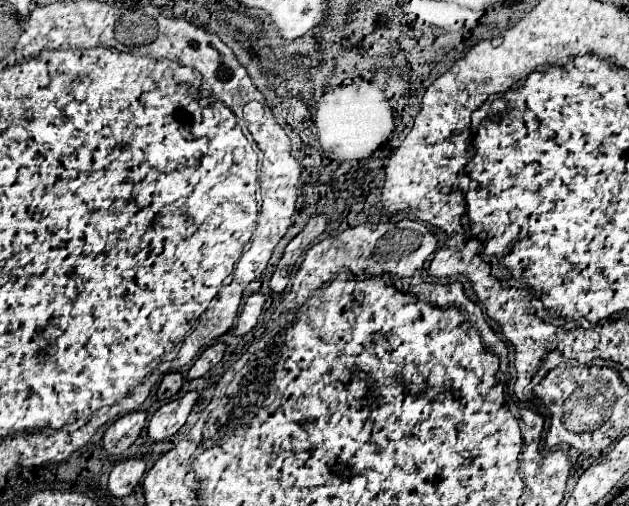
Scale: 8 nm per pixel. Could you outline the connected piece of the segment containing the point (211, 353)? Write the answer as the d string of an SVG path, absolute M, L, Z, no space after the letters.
M216 342L216 344L212 344L212 346L208 346L208 348L198 356L198 360L192 364L192 368L188 370L186 380L194 380L194 378L204 376L210 368L214 368L214 366L222 360L224 350L226 350L226 346L224 346L222 342Z

